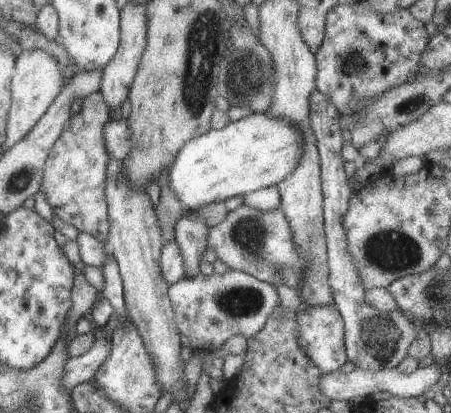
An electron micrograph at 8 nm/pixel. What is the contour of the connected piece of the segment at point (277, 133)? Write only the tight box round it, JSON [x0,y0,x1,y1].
[168,113,302,210]

